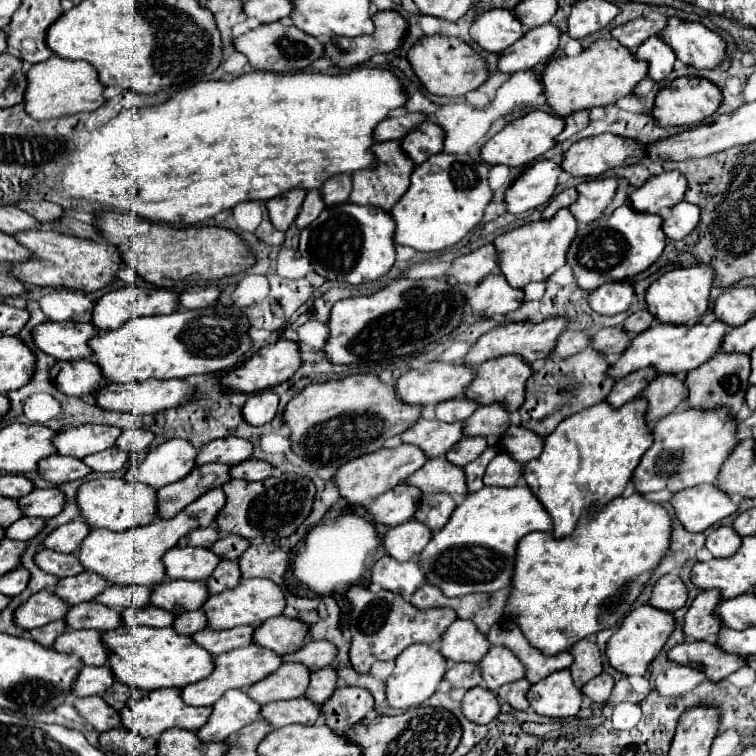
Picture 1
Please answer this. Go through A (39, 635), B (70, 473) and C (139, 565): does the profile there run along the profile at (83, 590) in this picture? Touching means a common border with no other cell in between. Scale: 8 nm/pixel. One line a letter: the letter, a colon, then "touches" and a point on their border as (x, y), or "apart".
A: apart
B: apart
C: touches (99, 574)

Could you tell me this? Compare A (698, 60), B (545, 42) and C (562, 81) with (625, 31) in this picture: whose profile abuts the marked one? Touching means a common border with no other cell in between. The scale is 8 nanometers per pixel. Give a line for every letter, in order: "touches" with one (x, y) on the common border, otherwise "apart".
A: touches (662, 28)
B: apart
C: touches (622, 44)

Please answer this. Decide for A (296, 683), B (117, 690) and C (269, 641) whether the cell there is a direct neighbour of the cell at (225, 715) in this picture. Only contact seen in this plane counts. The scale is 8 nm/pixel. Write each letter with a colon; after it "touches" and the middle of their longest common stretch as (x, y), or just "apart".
A: touches (252, 698)
B: apart
C: apart

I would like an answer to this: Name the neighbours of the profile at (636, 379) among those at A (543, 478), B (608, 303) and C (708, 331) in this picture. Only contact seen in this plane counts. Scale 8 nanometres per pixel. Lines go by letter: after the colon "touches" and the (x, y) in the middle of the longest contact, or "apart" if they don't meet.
A: touches (622, 404)
B: apart
C: touches (639, 369)

